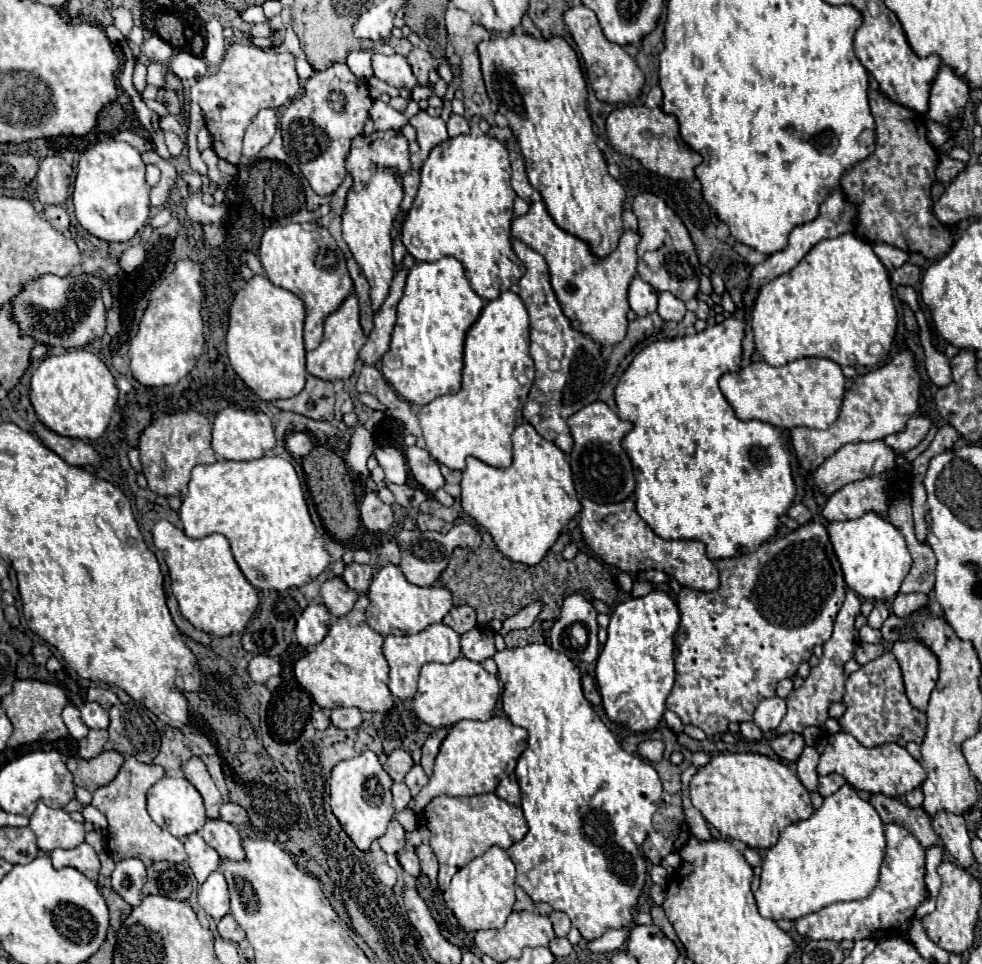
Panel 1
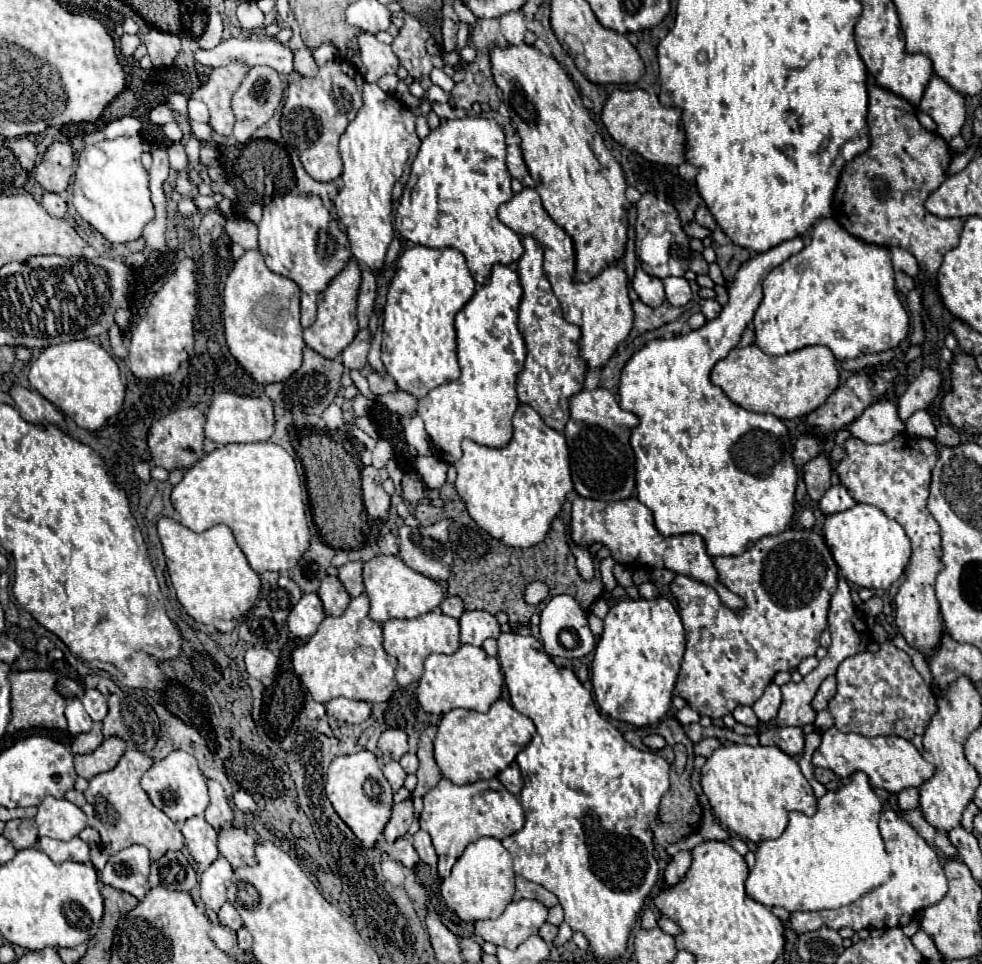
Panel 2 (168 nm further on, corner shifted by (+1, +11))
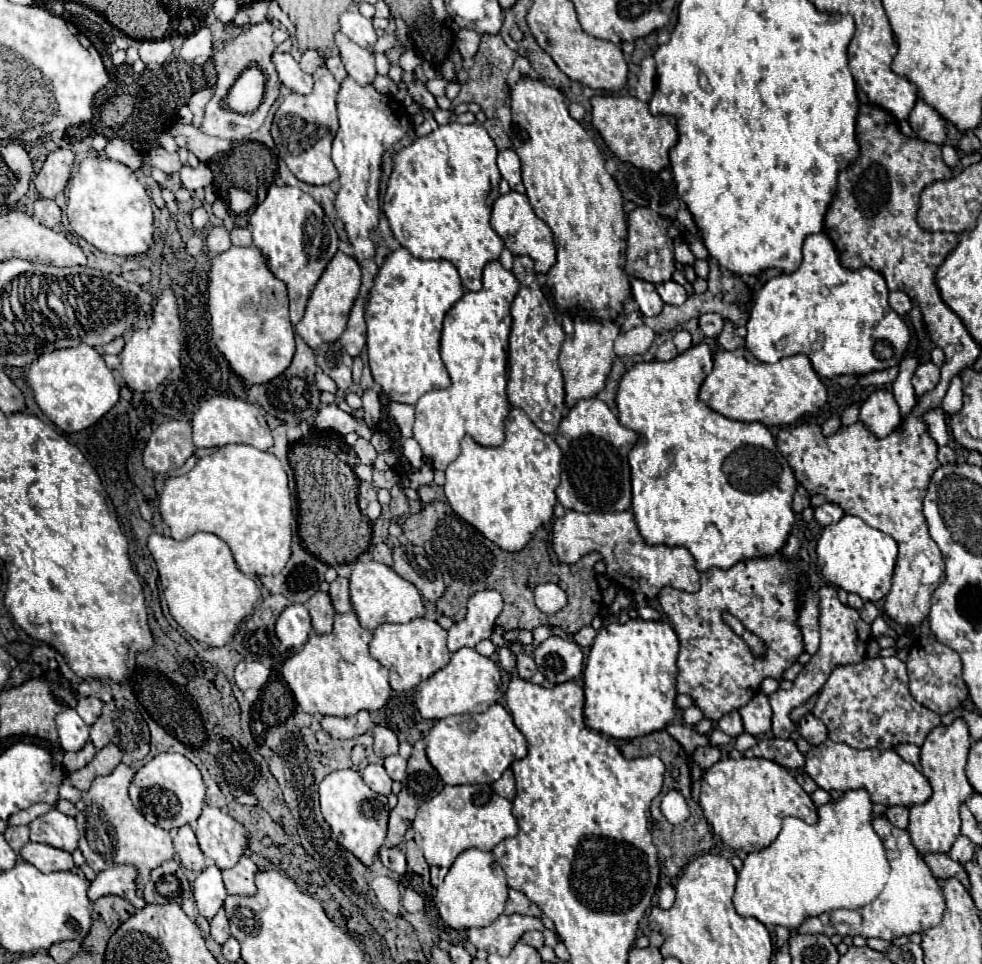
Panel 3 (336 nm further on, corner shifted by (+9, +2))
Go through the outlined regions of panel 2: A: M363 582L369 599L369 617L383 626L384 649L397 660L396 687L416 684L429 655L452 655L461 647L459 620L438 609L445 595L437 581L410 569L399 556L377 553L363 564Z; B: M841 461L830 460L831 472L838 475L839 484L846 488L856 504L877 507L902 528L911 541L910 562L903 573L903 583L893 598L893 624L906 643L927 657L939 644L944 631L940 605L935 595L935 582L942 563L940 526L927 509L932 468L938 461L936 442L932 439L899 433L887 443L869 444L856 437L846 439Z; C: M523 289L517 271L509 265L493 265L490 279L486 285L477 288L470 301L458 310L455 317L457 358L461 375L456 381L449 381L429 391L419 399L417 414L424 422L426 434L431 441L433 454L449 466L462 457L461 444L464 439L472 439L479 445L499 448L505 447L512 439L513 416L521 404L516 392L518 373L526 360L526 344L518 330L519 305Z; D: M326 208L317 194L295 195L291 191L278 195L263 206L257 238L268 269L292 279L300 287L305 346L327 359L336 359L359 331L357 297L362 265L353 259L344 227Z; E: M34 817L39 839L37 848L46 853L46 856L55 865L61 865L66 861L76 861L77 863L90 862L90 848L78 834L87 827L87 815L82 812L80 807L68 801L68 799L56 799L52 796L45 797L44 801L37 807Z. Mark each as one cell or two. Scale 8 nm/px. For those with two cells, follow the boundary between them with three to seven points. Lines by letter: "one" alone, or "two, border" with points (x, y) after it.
A: two, border (437, 609), (418, 614), (412, 618), (390, 618), (381, 624)
B: one
C: one
D: two, border (352, 259), (327, 283), (316, 302), (315, 318), (308, 326), (303, 328)
E: two, border (77, 836), (73, 836), (68, 840), (59, 840), (49, 836), (39, 837)

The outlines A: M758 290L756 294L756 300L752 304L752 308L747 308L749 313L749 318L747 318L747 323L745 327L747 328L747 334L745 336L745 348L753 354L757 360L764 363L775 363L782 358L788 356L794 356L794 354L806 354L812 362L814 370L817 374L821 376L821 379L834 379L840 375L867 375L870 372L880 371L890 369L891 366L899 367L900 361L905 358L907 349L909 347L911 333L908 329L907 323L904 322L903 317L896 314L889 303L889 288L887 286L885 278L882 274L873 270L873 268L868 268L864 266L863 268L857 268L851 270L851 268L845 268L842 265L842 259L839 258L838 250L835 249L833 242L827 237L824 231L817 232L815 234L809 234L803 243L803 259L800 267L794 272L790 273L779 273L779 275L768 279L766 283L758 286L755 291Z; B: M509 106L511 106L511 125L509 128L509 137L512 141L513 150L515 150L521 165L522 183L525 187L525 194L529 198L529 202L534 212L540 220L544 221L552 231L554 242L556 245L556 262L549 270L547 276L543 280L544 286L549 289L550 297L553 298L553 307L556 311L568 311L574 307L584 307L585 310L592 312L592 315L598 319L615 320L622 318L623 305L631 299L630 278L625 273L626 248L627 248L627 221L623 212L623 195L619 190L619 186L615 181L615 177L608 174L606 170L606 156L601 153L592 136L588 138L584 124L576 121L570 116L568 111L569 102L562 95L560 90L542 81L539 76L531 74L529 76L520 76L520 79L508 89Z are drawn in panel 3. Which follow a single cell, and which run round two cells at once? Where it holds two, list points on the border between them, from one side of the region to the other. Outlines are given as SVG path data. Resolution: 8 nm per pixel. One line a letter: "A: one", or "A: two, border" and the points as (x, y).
A: one
B: one

